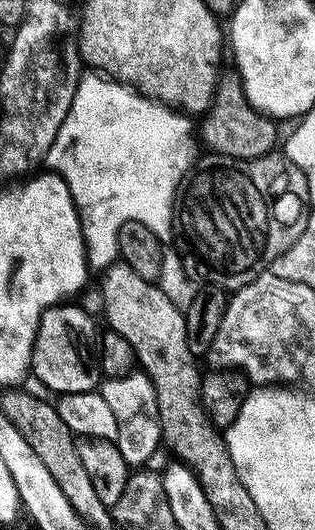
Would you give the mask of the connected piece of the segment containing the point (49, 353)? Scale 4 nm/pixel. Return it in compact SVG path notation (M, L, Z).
M55 305L42 314L34 348L30 354L29 374L35 375L50 391L71 395L77 391L92 391L99 386L100 368L96 362L96 331L90 315L82 307Z

